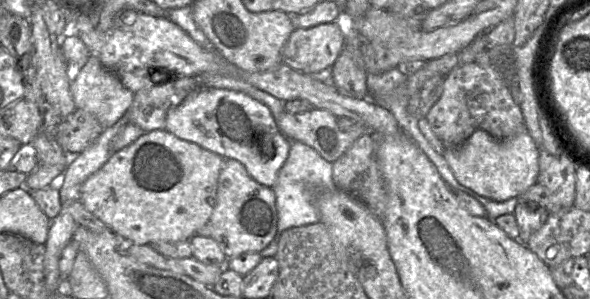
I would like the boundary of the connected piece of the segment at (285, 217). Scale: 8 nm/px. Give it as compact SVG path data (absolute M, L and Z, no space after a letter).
M290 140L287 160L280 169L272 189L276 198L277 233L270 244L259 252L262 258L276 255L279 237L285 230L320 222L315 194L324 189L336 189L332 176L332 163L322 158L311 147Z

